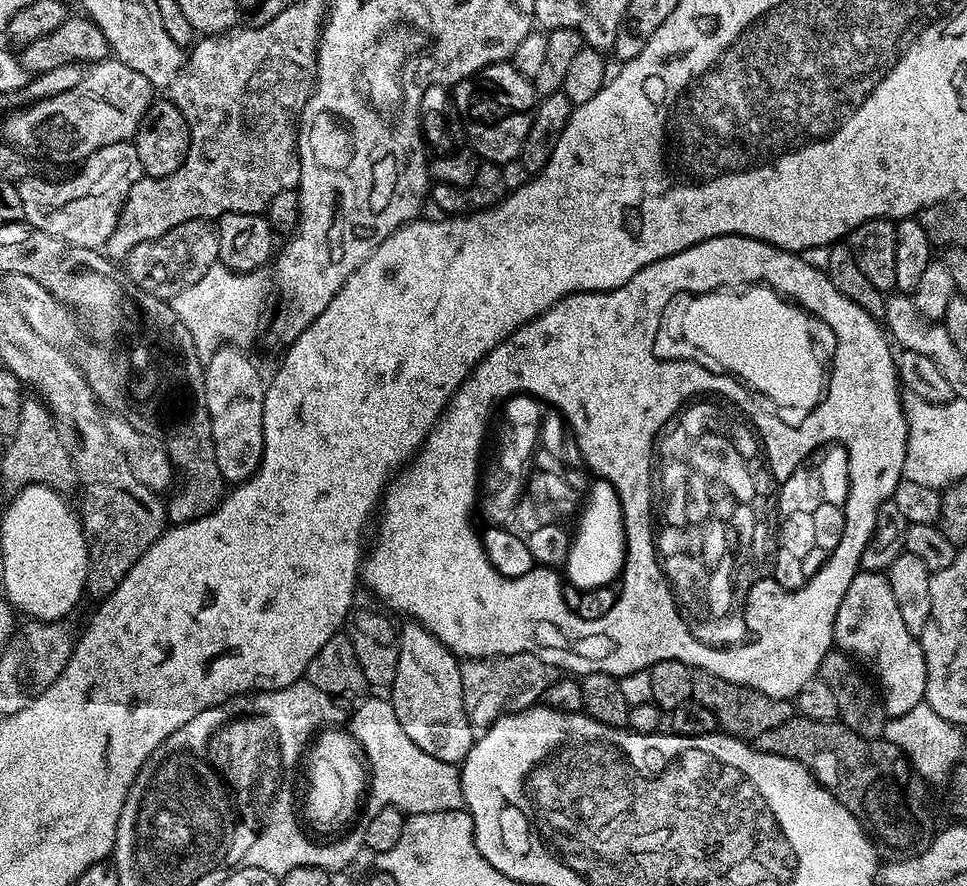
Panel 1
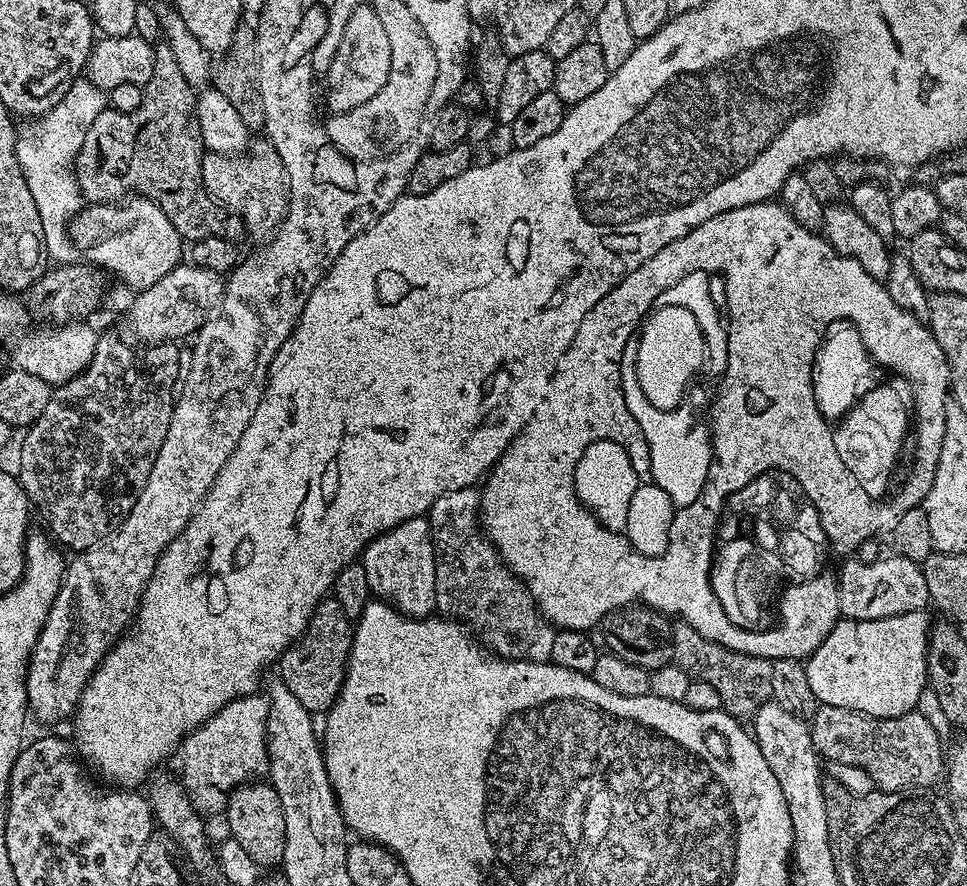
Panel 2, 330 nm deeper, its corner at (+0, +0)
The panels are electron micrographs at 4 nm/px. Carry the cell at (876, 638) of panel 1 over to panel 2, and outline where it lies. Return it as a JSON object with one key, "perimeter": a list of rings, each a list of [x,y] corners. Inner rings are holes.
{"perimeter":[[[922,611],[898,614],[894,618],[878,618],[877,620],[850,620],[844,618],[837,622],[834,630],[830,630],[830,634],[826,634],[822,646],[818,646],[818,650],[814,650],[806,660],[806,678],[810,678],[810,690],[814,690],[817,701],[820,704],[842,706],[846,710],[854,710],[867,716],[874,716],[878,720],[894,718],[913,711],[919,705],[920,695],[925,692],[928,682],[928,633],[930,631],[928,615],[927,611]]]}

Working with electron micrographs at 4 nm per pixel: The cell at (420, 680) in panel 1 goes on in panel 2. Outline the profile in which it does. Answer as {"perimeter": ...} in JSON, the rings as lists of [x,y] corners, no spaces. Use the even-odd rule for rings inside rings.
{"perimeter":[[[427,515],[410,518],[386,530],[381,536],[375,536],[364,547],[362,563],[366,570],[366,582],[373,597],[383,600],[385,604],[391,604],[403,616],[423,618],[436,612],[436,555]]]}

